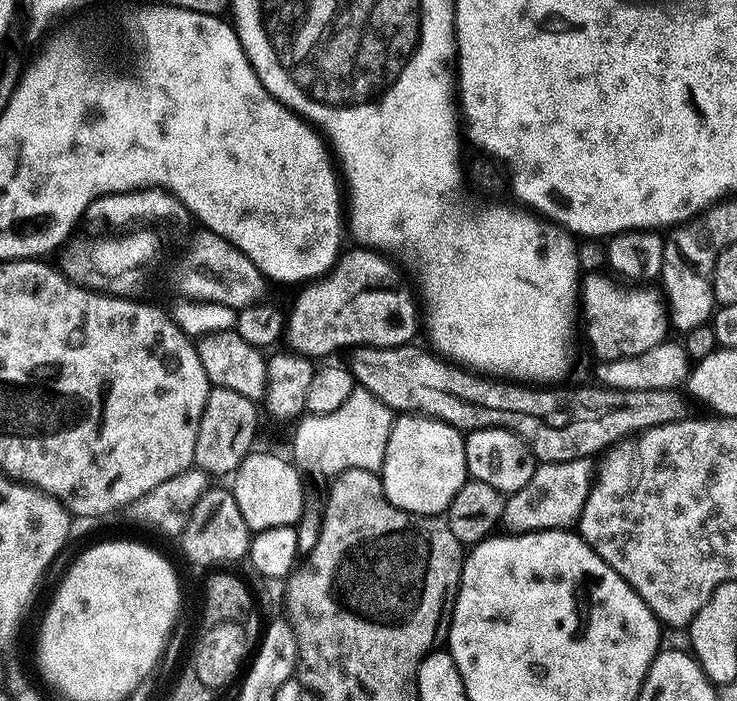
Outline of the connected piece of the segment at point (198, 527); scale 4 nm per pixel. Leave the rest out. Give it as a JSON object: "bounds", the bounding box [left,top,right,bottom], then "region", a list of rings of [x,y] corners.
{"bounds":[178,486,250,568],"region":[[[214,486],[204,493],[204,497],[192,511],[192,517],[188,520],[178,543],[184,547],[185,558],[200,568],[232,566],[235,560],[243,561],[247,557],[250,533],[246,518],[242,518],[242,510],[238,510],[238,502],[234,502],[227,487]]]}

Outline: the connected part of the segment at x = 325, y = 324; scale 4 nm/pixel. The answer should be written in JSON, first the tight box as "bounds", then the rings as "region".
{"bounds":[286,246,422,358],"region":[[[356,246],[353,247],[353,252],[345,251],[341,255],[340,259],[336,261],[335,267],[332,268],[331,272],[327,276],[315,281],[308,282],[299,289],[300,292],[296,296],[296,301],[292,304],[292,313],[289,311],[286,316],[286,344],[287,347],[293,352],[299,352],[301,356],[307,356],[309,358],[317,358],[316,356],[328,356],[331,352],[336,352],[339,348],[350,348],[350,350],[359,349],[363,346],[365,349],[382,349],[382,348],[394,348],[402,347],[404,345],[411,345],[416,340],[416,331],[421,331],[422,328],[422,312],[416,309],[416,300],[412,297],[410,289],[404,285],[402,277],[396,273],[396,268],[387,260],[383,251],[370,248],[367,246]]]}

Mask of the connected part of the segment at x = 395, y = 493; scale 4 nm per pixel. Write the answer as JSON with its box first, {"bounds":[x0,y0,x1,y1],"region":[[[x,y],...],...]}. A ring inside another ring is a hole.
{"bounds":[382,415,469,516],"region":[[[397,415],[386,442],[382,479],[386,498],[394,506],[423,516],[447,513],[454,494],[469,479],[461,430],[427,415]]]}

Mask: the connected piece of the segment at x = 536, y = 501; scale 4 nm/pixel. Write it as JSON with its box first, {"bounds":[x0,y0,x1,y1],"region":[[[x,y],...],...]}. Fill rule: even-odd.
{"bounds":[503,457,594,533],"region":[[[580,457],[574,461],[541,463],[534,470],[530,482],[522,490],[511,493],[504,502],[503,527],[509,533],[550,532],[568,530],[579,521],[586,498],[592,489],[594,479],[593,461]]]}

